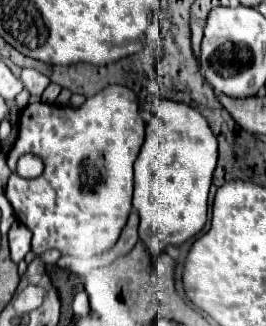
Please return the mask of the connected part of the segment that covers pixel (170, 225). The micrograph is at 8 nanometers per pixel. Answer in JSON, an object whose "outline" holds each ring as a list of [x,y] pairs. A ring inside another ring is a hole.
{"outline":[[[159,98],[155,102],[155,116],[147,124],[147,140],[135,162],[135,194],[133,206],[139,212],[139,238],[153,256],[165,250],[167,244],[179,246],[191,236],[199,234],[207,222],[207,194],[217,164],[217,138],[211,132],[209,122],[185,102],[173,102]]]}

